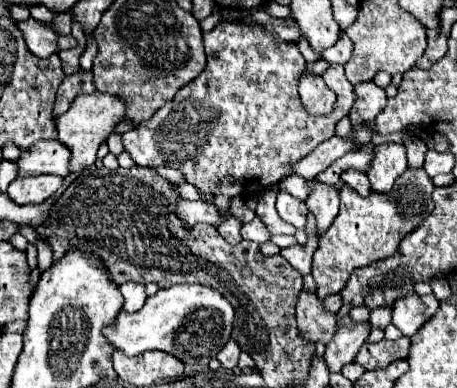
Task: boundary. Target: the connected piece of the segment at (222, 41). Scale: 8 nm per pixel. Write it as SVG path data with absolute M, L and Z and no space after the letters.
M217 24L211 32L203 34L207 68L177 92L163 108L155 112L151 120L141 124L137 130L123 134L123 148L135 160L137 166L169 166L183 174L183 180L193 184L201 194L201 200L215 204L223 220L217 224L219 234L229 244L241 242L241 222L231 214L231 200L255 196L261 190L275 186L283 178L291 176L291 164L299 162L303 156L311 154L323 140L335 134L335 124L347 116L353 106L353 85L345 76L344 67L331 64L322 74L328 79L328 87L338 95L335 108L327 116L311 116L297 94L297 82L305 68L305 58L301 56L297 44L279 40L275 34L267 34L261 26L253 24Z

